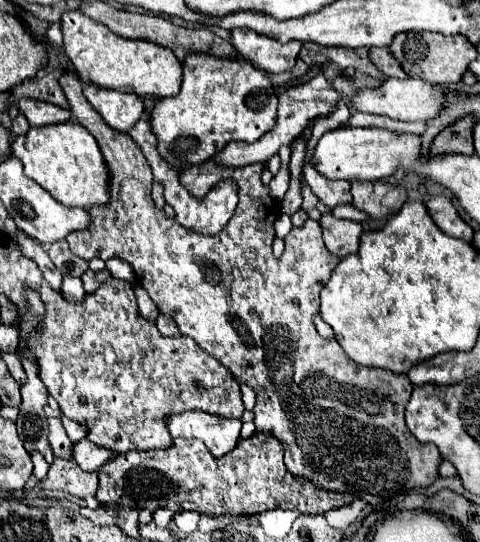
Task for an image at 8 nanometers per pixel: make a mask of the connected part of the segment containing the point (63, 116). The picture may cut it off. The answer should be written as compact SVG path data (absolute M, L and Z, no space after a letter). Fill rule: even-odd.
M21 99L19 101L19 109L21 113L29 119L29 123L33 127L43 127L43 125L51 125L51 123L65 123L71 119L71 111L69 109L61 109L59 105L47 103L47 101L39 101L39 99Z

